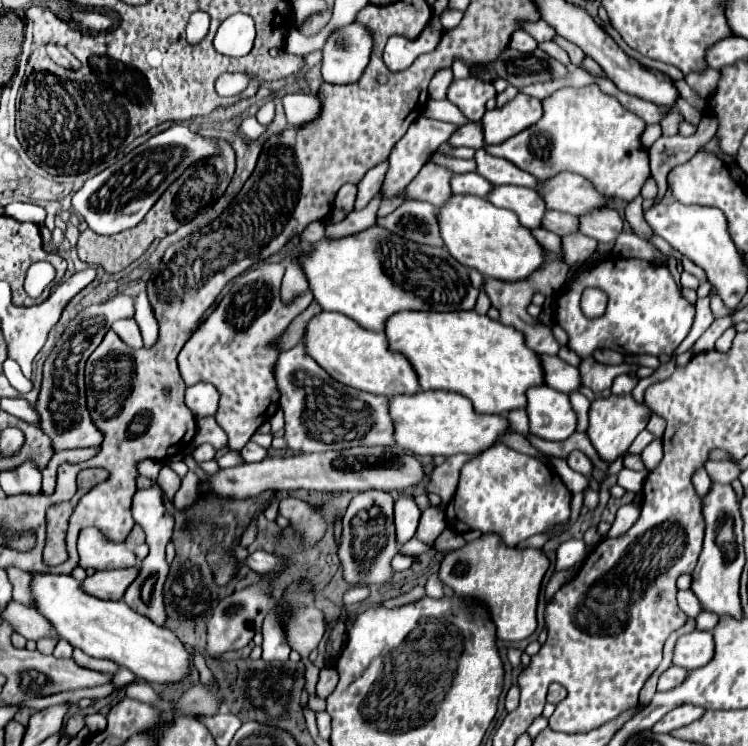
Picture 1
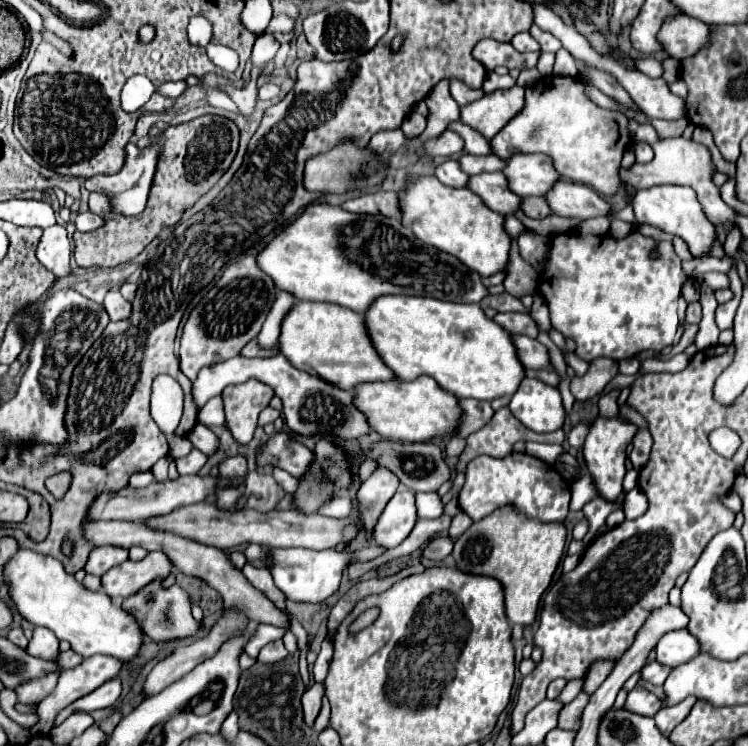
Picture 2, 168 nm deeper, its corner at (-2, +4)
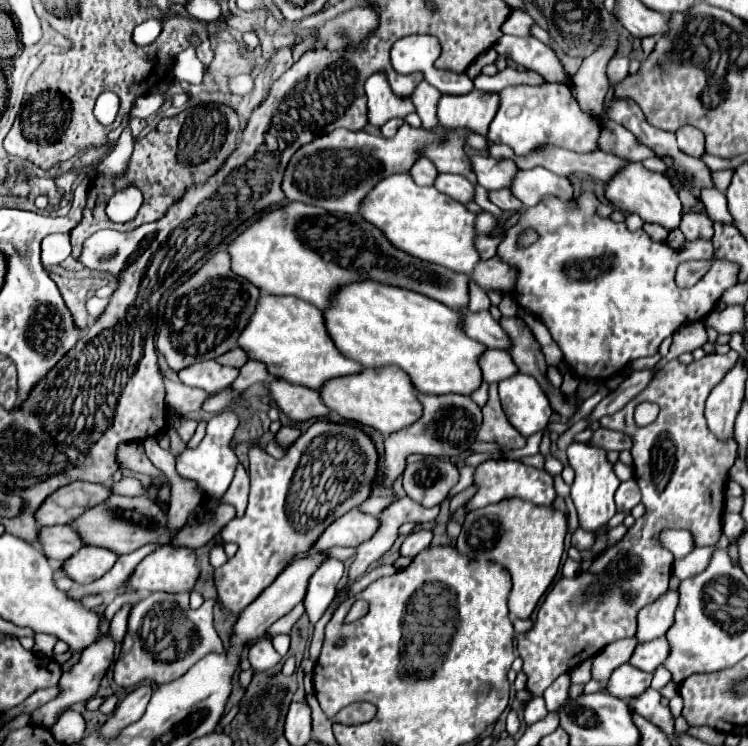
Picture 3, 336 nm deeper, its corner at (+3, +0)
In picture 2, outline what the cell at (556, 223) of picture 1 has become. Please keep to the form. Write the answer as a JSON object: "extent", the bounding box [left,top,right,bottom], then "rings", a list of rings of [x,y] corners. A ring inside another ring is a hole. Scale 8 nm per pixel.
{"extent":[521,197,551,219],"rings":[[[521,197],[521,211],[533,219],[541,219],[551,213],[543,197]]]}

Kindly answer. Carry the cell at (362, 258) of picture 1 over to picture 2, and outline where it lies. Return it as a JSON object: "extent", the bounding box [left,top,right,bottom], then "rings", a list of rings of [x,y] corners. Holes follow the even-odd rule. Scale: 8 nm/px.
{"extent":[257,201,489,313],"rings":[[[315,201],[307,205],[305,211],[287,225],[279,235],[275,235],[259,253],[257,265],[267,273],[279,291],[287,291],[303,301],[327,301],[347,307],[355,313],[365,313],[365,309],[379,295],[419,295],[435,297],[451,303],[479,303],[489,295],[487,287],[481,283],[481,275],[473,273],[467,265],[457,261],[449,253],[441,253],[431,245],[425,245],[409,233],[395,217],[383,215],[357,215],[341,209],[339,205],[329,205],[325,201]]]}

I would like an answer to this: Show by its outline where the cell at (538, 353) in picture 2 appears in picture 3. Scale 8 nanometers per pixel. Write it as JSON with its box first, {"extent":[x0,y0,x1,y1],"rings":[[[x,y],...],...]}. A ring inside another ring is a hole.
{"extent":[460,309,512,351],"rings":[[[464,309],[460,313],[464,315],[464,331],[472,339],[484,343],[490,349],[502,349],[502,351],[510,351],[512,349],[512,341],[508,337],[508,333],[504,333],[500,323],[492,319],[490,311],[472,313],[472,311]]]}

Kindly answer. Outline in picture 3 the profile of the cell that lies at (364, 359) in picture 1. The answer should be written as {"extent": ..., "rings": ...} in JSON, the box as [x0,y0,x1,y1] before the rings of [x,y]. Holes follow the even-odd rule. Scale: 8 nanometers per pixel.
{"extent":[238,295,362,391],"rings":[[[262,295],[262,301],[256,307],[252,321],[248,323],[248,329],[244,329],[244,333],[240,335],[238,345],[248,353],[248,357],[264,361],[270,375],[318,391],[330,379],[362,371],[360,363],[344,357],[340,349],[332,343],[332,337],[326,329],[324,313],[312,303],[300,301],[296,297]]]}

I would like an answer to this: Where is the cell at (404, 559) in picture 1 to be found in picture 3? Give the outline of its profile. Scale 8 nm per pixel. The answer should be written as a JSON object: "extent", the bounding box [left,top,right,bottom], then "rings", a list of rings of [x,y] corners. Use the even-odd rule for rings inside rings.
{"extent":[276,425,300,451],"rings":[[[286,425],[286,427],[282,427],[278,433],[276,433],[276,443],[284,449],[284,451],[288,451],[288,447],[296,441],[300,437],[300,431],[296,429],[296,427],[290,427],[290,425]]]}

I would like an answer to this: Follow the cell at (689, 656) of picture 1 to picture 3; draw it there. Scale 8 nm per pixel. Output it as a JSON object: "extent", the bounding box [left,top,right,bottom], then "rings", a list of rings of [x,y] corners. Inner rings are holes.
{"extent":[630,637,670,673],"rings":[[[660,637],[656,641],[648,641],[644,645],[638,645],[630,657],[630,663],[642,671],[648,671],[648,673],[654,673],[656,667],[664,665],[664,661],[668,659],[670,655],[670,643]]]}

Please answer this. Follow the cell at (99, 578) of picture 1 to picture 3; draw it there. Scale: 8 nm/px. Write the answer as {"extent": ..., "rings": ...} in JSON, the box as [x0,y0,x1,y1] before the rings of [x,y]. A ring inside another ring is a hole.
{"extent":[128,547,198,593],"rings":[[[158,547],[146,555],[128,579],[132,591],[166,591],[180,593],[190,591],[196,583],[198,567],[196,555],[188,547]]]}

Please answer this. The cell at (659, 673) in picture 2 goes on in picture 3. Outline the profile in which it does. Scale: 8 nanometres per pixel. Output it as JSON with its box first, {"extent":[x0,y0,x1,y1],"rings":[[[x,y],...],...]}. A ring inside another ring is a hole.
{"extent":[608,663,652,699],"rings":[[[624,663],[620,665],[620,669],[616,669],[616,673],[612,673],[608,681],[608,693],[620,699],[632,699],[644,693],[650,687],[650,681],[652,681],[652,673],[644,673],[634,665]]]}

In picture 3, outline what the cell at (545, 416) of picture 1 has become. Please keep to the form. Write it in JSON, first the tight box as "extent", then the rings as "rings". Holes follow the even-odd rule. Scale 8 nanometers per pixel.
{"extent":[498,373,552,437],"rings":[[[524,373],[508,377],[500,381],[498,391],[508,421],[524,437],[530,437],[548,425],[552,407],[548,403],[546,393],[542,393],[540,385],[536,385],[532,377]]]}

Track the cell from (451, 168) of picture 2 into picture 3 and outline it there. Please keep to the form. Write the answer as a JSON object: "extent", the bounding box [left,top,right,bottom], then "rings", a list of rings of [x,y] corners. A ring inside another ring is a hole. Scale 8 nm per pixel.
{"extent":[410,157,438,185],"rings":[[[420,157],[416,165],[412,165],[410,173],[418,185],[434,185],[438,177],[438,169],[432,165],[432,161],[428,161],[428,157]]]}

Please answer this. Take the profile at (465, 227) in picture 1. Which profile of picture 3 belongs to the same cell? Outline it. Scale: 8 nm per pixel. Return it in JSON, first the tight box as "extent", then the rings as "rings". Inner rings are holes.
{"extent":[362,173,480,275],"rings":[[[396,173],[380,181],[380,185],[364,199],[362,215],[372,221],[372,225],[378,225],[378,229],[384,229],[392,245],[422,261],[432,261],[466,275],[470,275],[480,261],[476,249],[476,215],[436,187],[416,185],[410,173]]]}

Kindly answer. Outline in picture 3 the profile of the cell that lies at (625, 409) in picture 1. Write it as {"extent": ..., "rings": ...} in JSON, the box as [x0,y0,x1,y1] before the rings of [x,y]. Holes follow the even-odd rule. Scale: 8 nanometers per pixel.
{"extent":[566,441,620,533],"rings":[[[574,441],[566,453],[568,453],[570,467],[576,471],[576,479],[572,483],[572,501],[576,505],[580,525],[586,531],[594,533],[598,527],[606,525],[610,521],[610,517],[614,517],[614,513],[616,513],[614,493],[620,485],[620,479],[614,473],[614,465],[608,461],[608,451],[602,447]]]}

